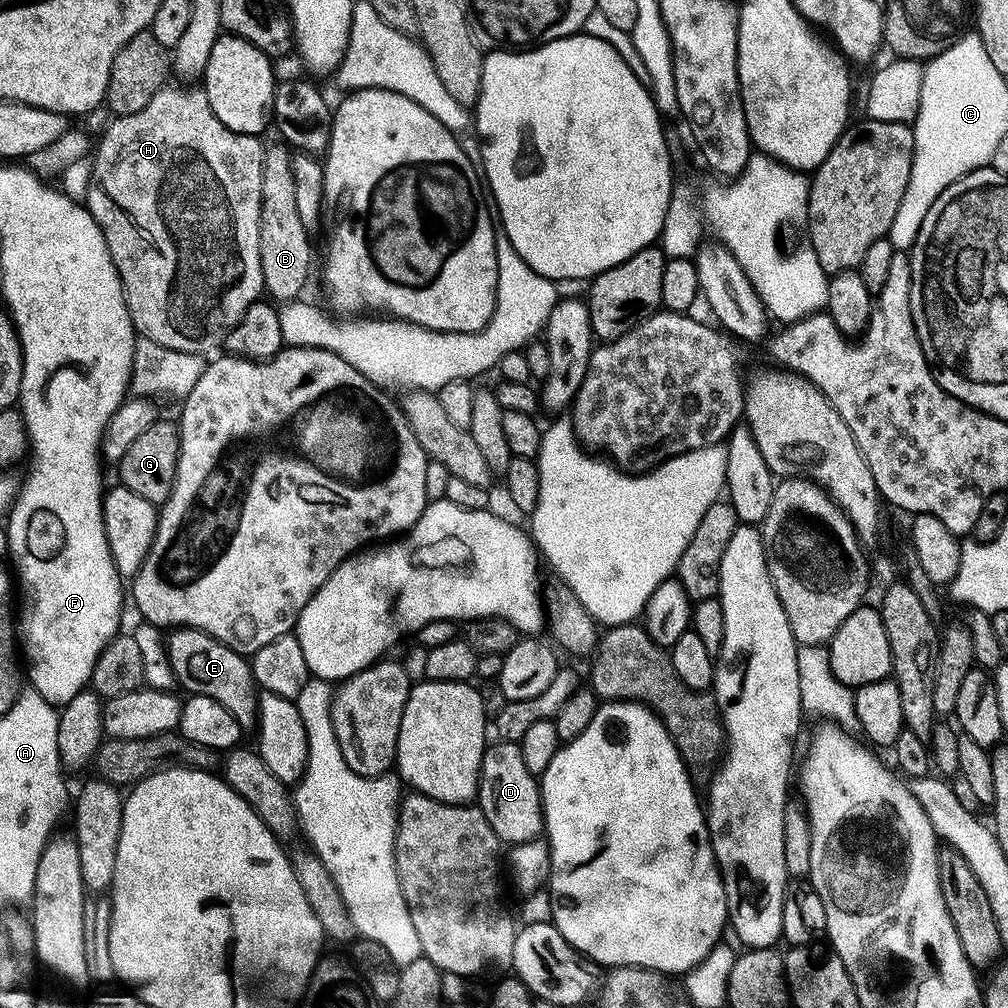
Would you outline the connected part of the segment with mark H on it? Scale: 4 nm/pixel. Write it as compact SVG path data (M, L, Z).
M174 82L162 87L142 110L129 116L116 116L103 129L94 148L92 161L92 181L88 187L86 207L89 214L98 222L110 250L110 258L120 275L124 287L126 306L130 310L132 325L140 336L158 342L179 352L208 354L211 348L225 343L228 335L238 326L251 304L261 299L265 291L262 258L259 257L259 228L262 218L262 176L265 145L260 136L238 134L218 122L218 114L210 106L203 87L179 88Z

